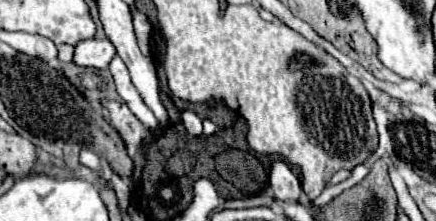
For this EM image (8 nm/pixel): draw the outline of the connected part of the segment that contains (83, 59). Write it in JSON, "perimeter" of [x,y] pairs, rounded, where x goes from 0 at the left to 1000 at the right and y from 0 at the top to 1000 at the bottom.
{"perimeter":[[[197,176],[174,204],[170,285],[179,303],[216,303],[243,321],[257,258],[266,249],[266,213],[252,176]]]}

